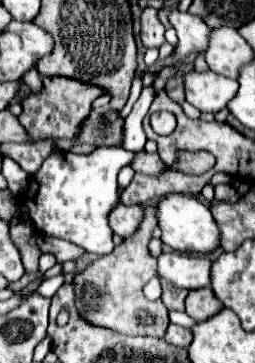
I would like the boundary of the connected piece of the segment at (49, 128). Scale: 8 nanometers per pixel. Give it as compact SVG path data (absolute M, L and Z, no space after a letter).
M44 78L44 88L38 94L28 96L22 102L22 114L18 116L22 126L30 132L34 140L38 138L74 138L78 134L78 126L82 124L82 118L88 116L90 104L94 98L104 94L104 90L96 90L96 86L72 80L72 78Z

